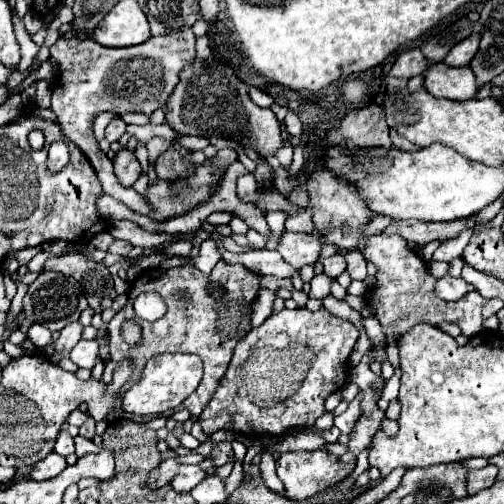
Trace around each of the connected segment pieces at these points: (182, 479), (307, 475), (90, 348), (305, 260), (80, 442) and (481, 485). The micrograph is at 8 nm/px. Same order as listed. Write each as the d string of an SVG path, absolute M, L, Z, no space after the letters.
M180 466L178 474L170 480L170 486L178 492L190 492L204 478L206 478L206 472L200 466Z
M328 450L314 452L288 452L276 462L276 472L286 488L286 498L304 500L338 484L354 472L354 466L338 466Z
M80 340L72 352L70 352L72 362L78 364L78 368L88 368L92 370L98 362L98 342L96 340Z
M284 232L278 240L280 256L294 268L300 270L306 264L314 264L320 258L322 236L318 232L302 234L302 232Z
M76 436L74 438L75 442L75 454L80 458L89 453L98 453L99 447L97 447L91 440L82 439L84 437Z
M486 466L482 470L470 470L470 474L466 478L468 494L476 494L478 490L490 488L496 482L496 474L498 474L496 466Z

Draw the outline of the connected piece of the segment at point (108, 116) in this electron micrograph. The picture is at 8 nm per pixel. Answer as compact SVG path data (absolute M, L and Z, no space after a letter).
M102 112L102 114L98 114L98 118L96 118L96 122L94 122L96 140L102 140L102 138L104 138L104 130L106 130L106 126L108 126L108 122L110 122L112 118L114 118L112 112Z

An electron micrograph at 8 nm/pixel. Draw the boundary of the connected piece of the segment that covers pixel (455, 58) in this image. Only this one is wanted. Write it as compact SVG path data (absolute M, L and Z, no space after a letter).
M470 34L468 38L464 38L462 42L458 42L448 56L444 58L444 62L448 66L468 66L470 60L474 58L474 54L478 52L478 42L480 42L480 34Z

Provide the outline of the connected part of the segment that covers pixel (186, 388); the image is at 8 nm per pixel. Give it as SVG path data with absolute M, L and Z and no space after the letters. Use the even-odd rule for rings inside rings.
M158 354L150 358L142 370L140 380L122 396L122 410L132 414L162 414L166 410L174 410L184 402L186 396L202 380L202 360L196 354ZM178 372L186 372L186 380L178 380Z

